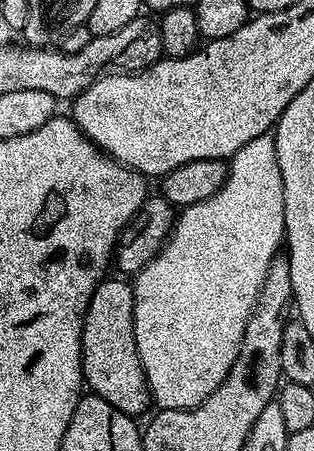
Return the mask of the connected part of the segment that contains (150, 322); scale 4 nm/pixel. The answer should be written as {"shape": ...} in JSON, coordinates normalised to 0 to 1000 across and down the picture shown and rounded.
{"shape":[[[847,297],[787,315],[736,348],[710,412],[672,439],[573,463],[506,565],[420,623],[443,803],[475,849],[484,894],[503,907],[634,900],[723,838],[838,616],[850,616],[863,581],[898,557],[904,530],[901,386],[889,386],[879,308]]]}

